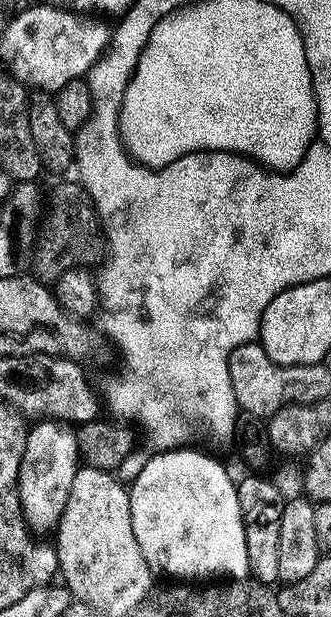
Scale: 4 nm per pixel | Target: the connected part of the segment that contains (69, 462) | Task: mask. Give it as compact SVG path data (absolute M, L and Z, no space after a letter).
M49 418L39 419L29 425L26 433L26 445L18 471L18 497L22 503L22 513L27 525L37 530L40 534L46 534L49 530L57 529L58 519L64 514L64 506L68 502L68 494L72 490L72 478L78 473L80 457L78 455L78 438L75 429L71 425Z

